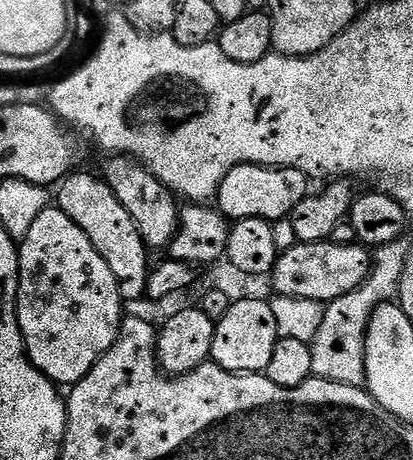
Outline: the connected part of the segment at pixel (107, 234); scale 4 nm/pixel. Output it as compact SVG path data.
M74 172L56 187L56 209L67 212L83 232L87 232L87 240L95 244L95 252L107 260L111 272L115 272L115 280L119 284L119 292L126 303L137 302L146 297L145 289L149 283L151 269L150 251L143 236L139 236L139 228L135 228L135 220L131 220L131 212L119 204L115 192L111 192L104 177L93 174Z

